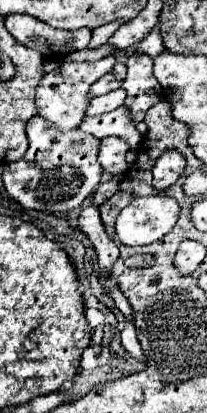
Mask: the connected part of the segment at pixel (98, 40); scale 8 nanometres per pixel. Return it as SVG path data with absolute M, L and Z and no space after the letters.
M114 21L114 23L110 23L110 25L102 25L102 27L98 27L98 29L94 29L92 31L92 41L90 41L90 49L98 49L98 47L102 47L112 35L114 35L114 31L120 27L122 23L120 21Z

